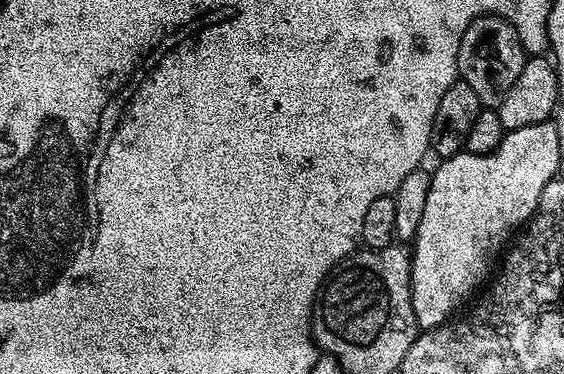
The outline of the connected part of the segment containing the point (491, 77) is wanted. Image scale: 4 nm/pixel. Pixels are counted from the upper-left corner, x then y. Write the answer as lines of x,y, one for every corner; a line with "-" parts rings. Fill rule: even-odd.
481,17
462,35
462,43
458,47
459,80
470,83
474,95
478,95
481,106
486,109
499,110
502,99
518,75
522,75
522,67
526,54
522,47
522,39
518,31
508,22
507,17

